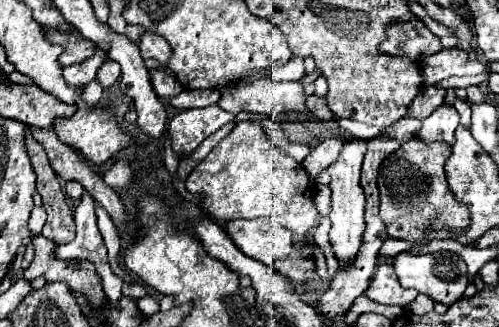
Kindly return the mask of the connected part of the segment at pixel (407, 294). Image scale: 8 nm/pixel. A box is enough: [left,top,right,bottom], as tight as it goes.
[365,263,419,307]

